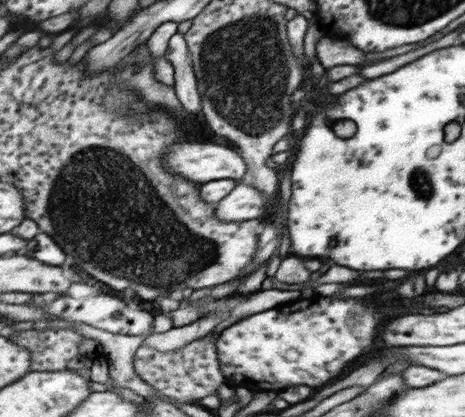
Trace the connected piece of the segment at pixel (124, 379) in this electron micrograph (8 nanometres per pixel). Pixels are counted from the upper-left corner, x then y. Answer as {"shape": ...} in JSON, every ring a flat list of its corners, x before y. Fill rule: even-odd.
{"shape":[[69,322,77,332,85,335,86,338,95,338,101,342,105,352,104,357,109,362,109,375,111,384,104,384,89,379,89,385,93,392,107,390,119,390,121,388,131,389,143,397,144,400,155,397,155,390,147,387,143,380,135,374,132,360,137,347,142,345,145,335,122,335,107,332,106,330,94,327,83,322]]}

